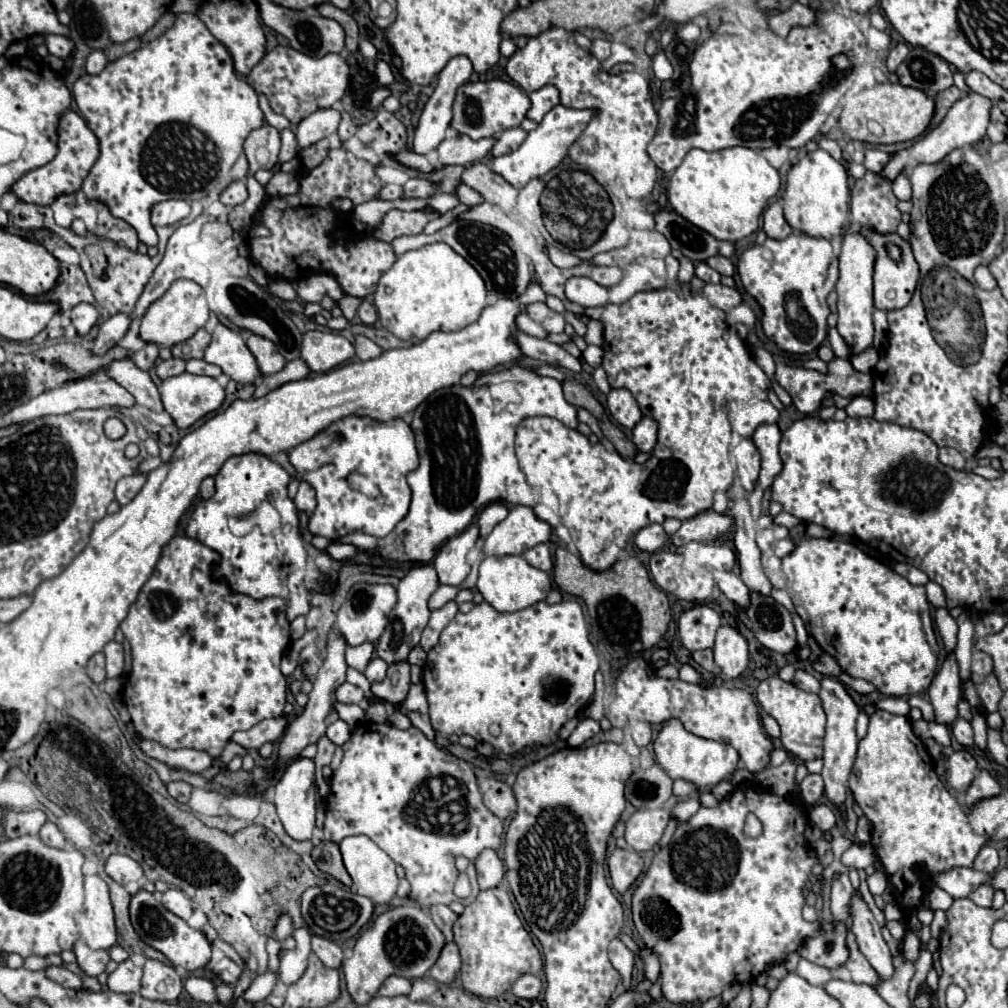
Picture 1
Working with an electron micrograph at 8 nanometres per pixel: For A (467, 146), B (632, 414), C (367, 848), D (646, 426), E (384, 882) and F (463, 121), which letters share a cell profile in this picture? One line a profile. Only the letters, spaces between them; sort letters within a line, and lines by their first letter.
A
B
C E
D
F

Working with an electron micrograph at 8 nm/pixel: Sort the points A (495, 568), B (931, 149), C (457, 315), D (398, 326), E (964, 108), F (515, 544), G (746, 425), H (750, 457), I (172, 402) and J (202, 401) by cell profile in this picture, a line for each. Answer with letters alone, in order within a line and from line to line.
A
B E
C D
F
G
H
I J

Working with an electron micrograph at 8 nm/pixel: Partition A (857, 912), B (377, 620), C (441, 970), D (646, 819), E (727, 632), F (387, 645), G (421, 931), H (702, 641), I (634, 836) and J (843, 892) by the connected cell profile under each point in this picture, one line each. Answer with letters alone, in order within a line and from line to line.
A
B
C
D I
E
F
G
H
J

